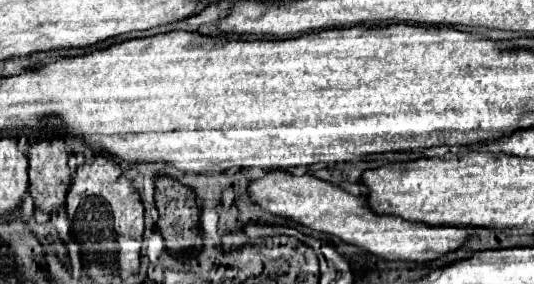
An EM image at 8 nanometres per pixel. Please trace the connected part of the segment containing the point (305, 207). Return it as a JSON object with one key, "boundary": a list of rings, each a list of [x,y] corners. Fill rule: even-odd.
{"boundary":[[[279,170],[269,172],[265,178],[255,180],[249,186],[249,196],[263,210],[291,218],[303,226],[309,226],[317,232],[327,232],[343,242],[365,248],[367,252],[385,258],[385,260],[413,260],[429,262],[437,260],[447,252],[457,250],[467,238],[471,228],[451,228],[451,226],[429,226],[419,222],[409,222],[399,216],[375,214],[367,200],[347,194],[343,188],[319,180],[311,174],[291,176]]]}

